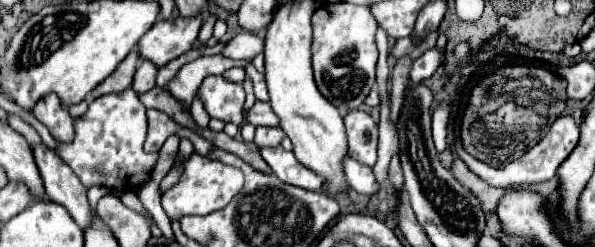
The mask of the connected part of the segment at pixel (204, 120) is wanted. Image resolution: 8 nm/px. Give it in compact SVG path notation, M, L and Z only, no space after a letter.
M195 97L193 105L191 105L191 115L193 115L193 119L195 119L195 123L197 123L199 127L203 127L203 125L209 123L209 115L207 115L207 111L205 111L205 105L201 105L201 99L199 99L199 97Z

